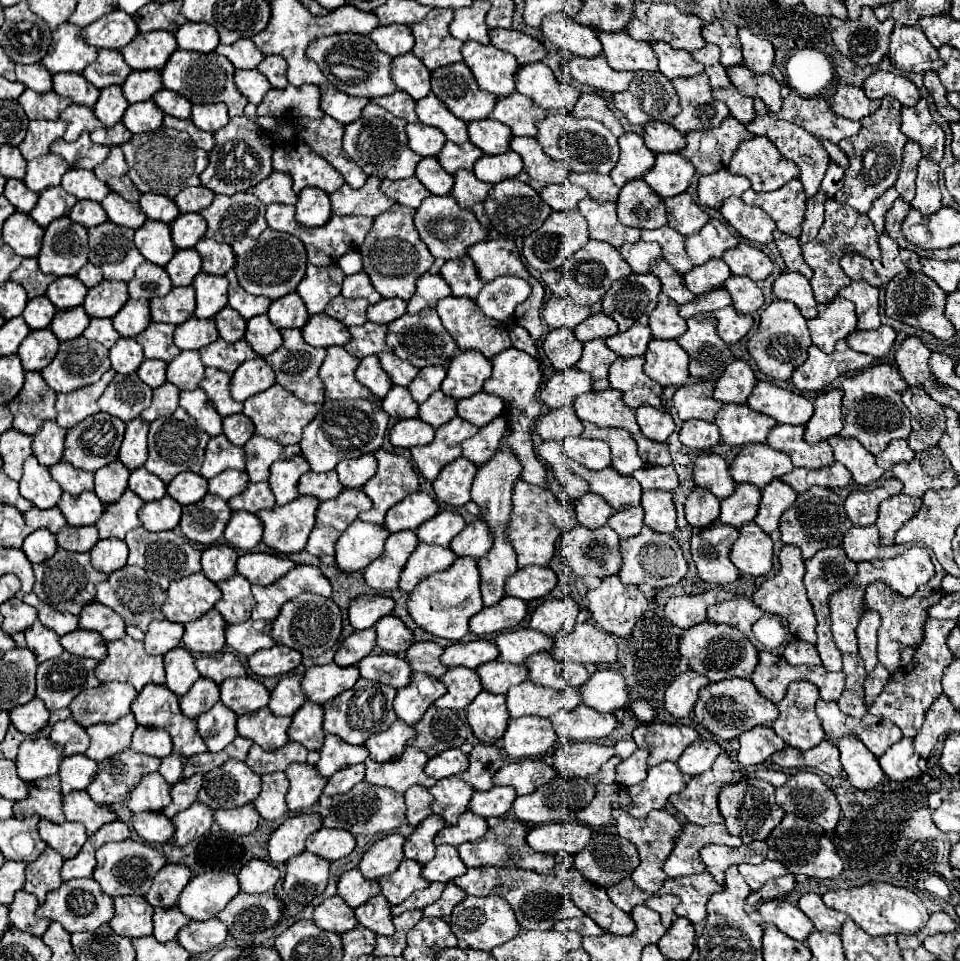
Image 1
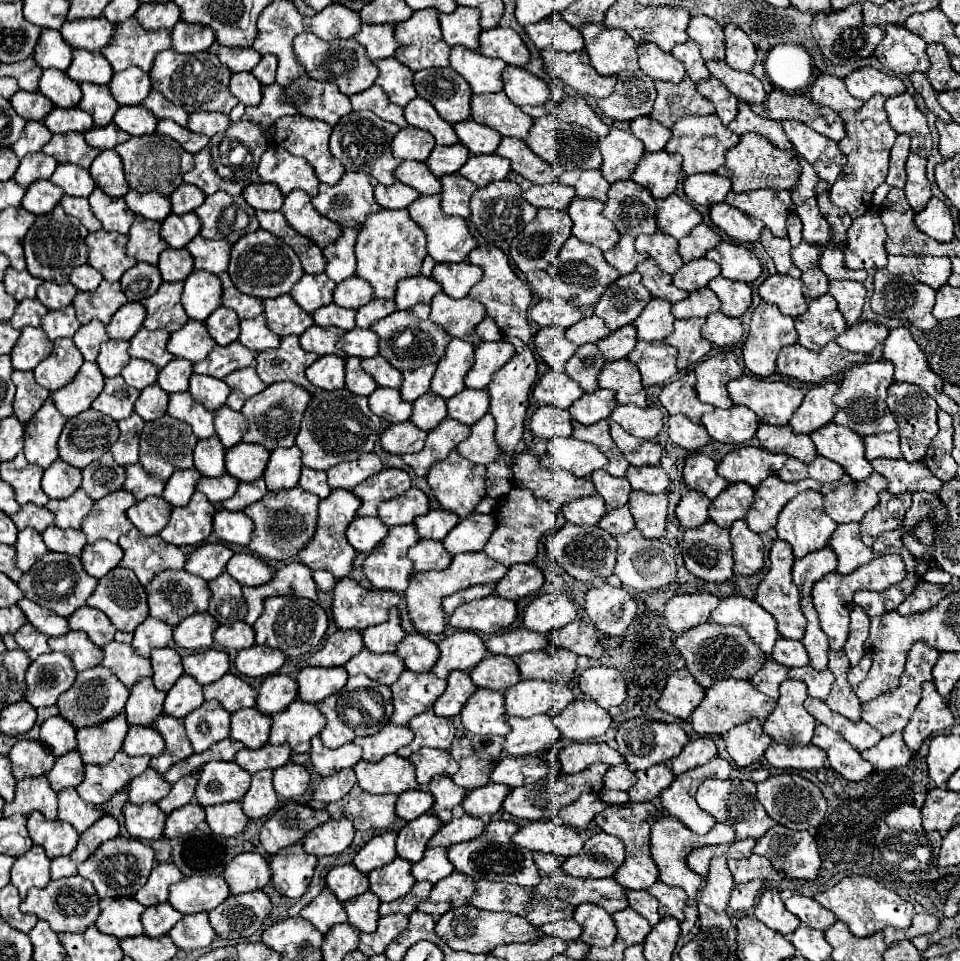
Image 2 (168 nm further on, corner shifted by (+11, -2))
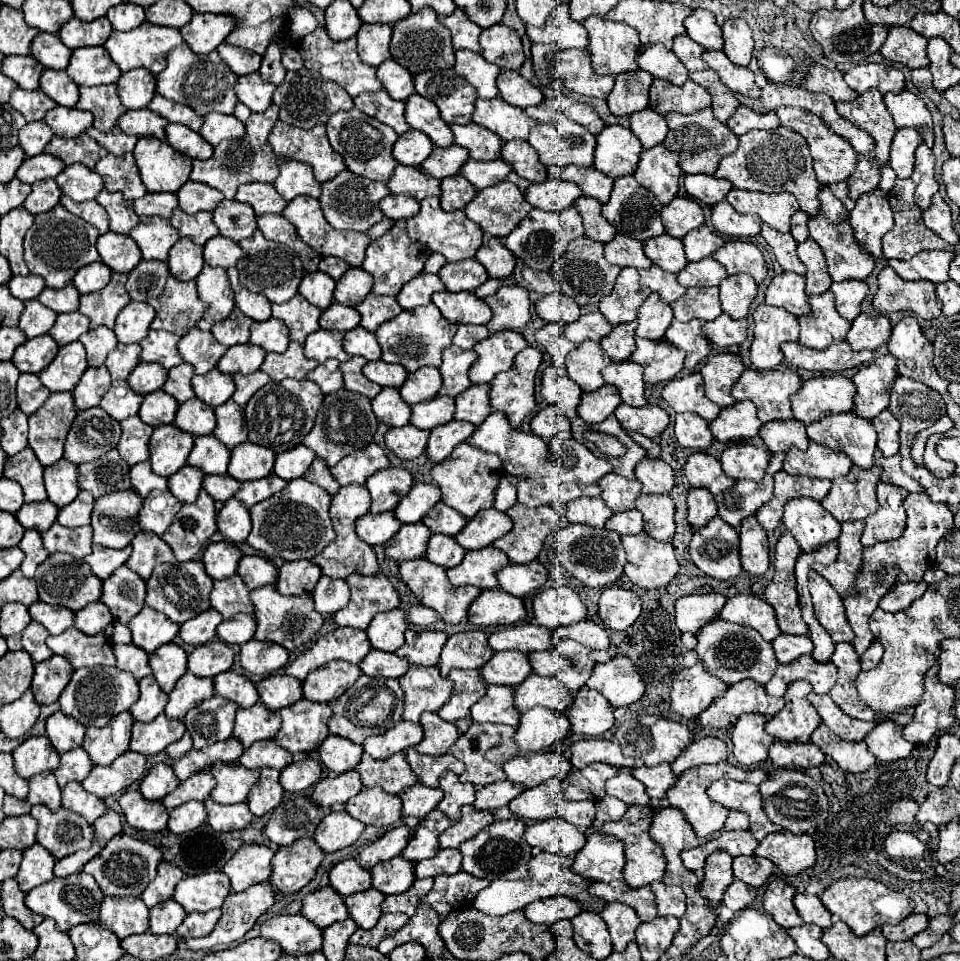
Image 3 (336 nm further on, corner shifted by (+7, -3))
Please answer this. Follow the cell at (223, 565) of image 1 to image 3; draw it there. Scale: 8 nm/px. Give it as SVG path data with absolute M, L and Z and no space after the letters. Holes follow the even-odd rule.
M219 541L219 543L209 543L203 555L205 571L211 579L225 579L237 571L237 563L241 559L241 551L237 545L229 541Z

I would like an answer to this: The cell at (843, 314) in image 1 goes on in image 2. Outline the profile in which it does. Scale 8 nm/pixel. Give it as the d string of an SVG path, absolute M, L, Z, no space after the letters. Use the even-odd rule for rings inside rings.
M831 294L813 298L807 302L807 306L807 312L795 318L799 344L819 352L827 342L835 340L841 332L845 332L847 324Z

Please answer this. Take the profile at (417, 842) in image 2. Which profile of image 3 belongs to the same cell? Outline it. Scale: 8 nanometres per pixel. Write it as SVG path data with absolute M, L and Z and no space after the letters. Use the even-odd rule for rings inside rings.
M439 809L429 813L413 831L413 837L409 839L407 847L403 849L403 857L413 863L433 857L439 851L439 835L449 825L451 825L451 819L445 813L441 813Z

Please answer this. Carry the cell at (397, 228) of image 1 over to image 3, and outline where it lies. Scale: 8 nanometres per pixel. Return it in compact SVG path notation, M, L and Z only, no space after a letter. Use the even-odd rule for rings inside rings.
M399 219L393 223L393 227L383 237L369 243L361 269L365 269L367 273L373 275L375 283L373 283L371 291L375 295L393 295L395 297L409 279L413 279L417 273L423 271L423 263L427 257L429 257L429 247L423 243L411 241L405 231L405 219Z

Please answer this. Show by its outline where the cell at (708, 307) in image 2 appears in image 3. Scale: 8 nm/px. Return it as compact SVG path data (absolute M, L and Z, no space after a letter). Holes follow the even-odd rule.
M691 287L687 289L685 297L671 303L671 309L677 321L691 321L691 319L713 321L723 313L719 287L707 287L707 289Z

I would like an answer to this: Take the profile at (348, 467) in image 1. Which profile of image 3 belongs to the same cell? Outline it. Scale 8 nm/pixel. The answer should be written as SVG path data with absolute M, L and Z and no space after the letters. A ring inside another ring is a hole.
M371 443L363 451L355 451L355 455L347 455L345 459L341 459L331 469L331 475L337 479L339 485L351 485L351 483L365 485L365 481L373 473L377 473L385 467L389 467L389 459L387 459L385 451L379 445Z

